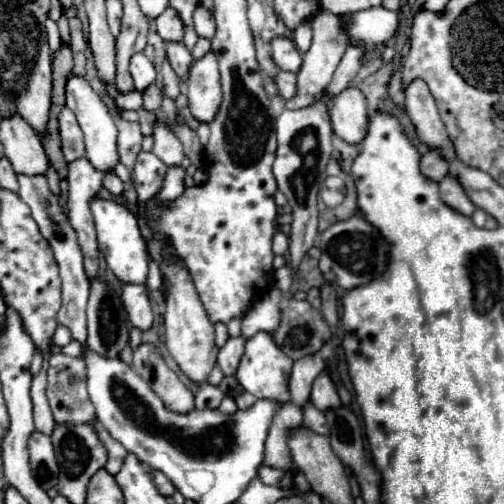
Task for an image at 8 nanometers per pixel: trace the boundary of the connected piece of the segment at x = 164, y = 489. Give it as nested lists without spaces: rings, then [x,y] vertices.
[[[151,470],[151,476],[153,476],[153,482],[157,484],[157,490],[165,496],[165,498],[171,498],[173,496],[173,484],[169,482],[169,478],[157,470]]]

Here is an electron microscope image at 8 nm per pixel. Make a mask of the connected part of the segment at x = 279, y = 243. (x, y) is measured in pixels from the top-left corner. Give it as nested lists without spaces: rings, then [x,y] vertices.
[[[279,230],[273,238],[273,252],[275,254],[287,254],[287,250],[289,250],[289,238]]]

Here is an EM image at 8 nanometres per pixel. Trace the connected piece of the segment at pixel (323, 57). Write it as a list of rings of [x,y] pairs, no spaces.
[[[319,10],[311,20],[309,24],[313,26],[313,44],[309,48],[307,54],[303,54],[303,66],[297,74],[297,96],[287,100],[287,108],[293,108],[293,110],[299,110],[299,108],[307,108],[309,104],[315,104],[321,94],[325,92],[341,56],[345,54],[345,36],[341,32],[341,24],[343,24],[343,16],[337,16],[337,14],[331,14],[331,12],[325,12],[325,10]]]

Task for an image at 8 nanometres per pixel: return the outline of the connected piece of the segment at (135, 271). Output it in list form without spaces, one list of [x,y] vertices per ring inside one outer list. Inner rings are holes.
[[[99,198],[93,200],[91,212],[93,212],[95,228],[97,228],[99,250],[103,252],[109,270],[123,284],[145,284],[149,274],[149,254],[147,254],[147,244],[141,236],[137,218],[125,206],[113,200],[99,200]]]

